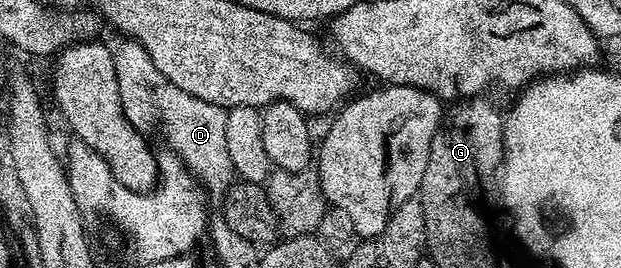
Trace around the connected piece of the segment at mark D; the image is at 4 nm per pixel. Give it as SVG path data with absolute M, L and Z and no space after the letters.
M125 41L121 48L116 48L113 60L121 90L121 104L128 119L134 125L141 125L144 119L149 123L158 119L169 138L168 146L176 151L191 174L200 180L204 190L209 193L224 192L235 179L231 153L227 153L226 108L211 105L191 93L183 93L183 89L170 83L163 73L159 73L159 69L155 69L143 45Z

